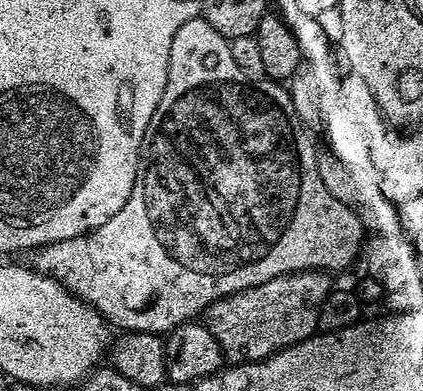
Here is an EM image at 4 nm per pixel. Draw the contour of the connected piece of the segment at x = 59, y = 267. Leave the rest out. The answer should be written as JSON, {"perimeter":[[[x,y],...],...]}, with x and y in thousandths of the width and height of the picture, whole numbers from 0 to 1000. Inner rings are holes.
{"perimeter":[[[459,43],[423,64],[404,105],[385,238],[376,248],[376,269],[366,269],[366,289],[357,289],[357,309],[338,340],[333,376],[324,386],[324,450],[314,465],[310,504],[300,504],[291,535],[281,535],[281,545],[272,545],[262,565],[243,565],[243,575],[234,575],[222,591],[168,606],[158,616],[130,616],[99,632],[80,632],[66,645],[66,680],[95,703],[116,703],[132,724],[161,739],[177,762],[191,765],[208,785],[234,798],[248,813],[251,829],[270,839],[288,836],[288,849],[343,849],[378,859],[383,852],[411,847],[416,836],[430,836],[435,826],[463,818],[485,788],[508,770],[586,734],[622,729],[622,719],[641,719],[662,703],[695,703],[702,693],[806,693],[842,652],[846,660],[844,560],[818,542],[813,529],[790,519],[738,455],[721,458],[719,442],[712,440],[712,417],[702,409],[702,376],[693,368],[693,335],[683,327],[686,307],[676,286],[664,286],[622,235],[605,233],[605,220],[582,217],[553,199],[537,159],[534,110],[532,97],[480,43]]]}

